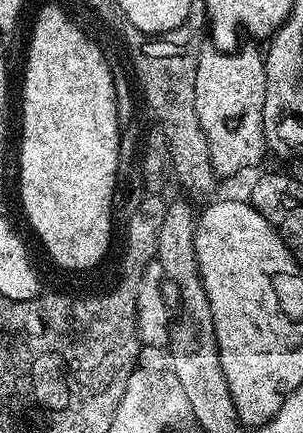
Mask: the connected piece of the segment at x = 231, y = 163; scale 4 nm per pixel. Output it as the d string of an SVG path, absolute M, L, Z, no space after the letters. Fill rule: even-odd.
M215 47L200 51L200 62L194 79L194 107L198 111L198 123L202 123L210 147L210 163L217 178L232 177L243 169L252 169L266 154L262 107L266 95L266 71L261 50L244 49L234 53L222 53Z

